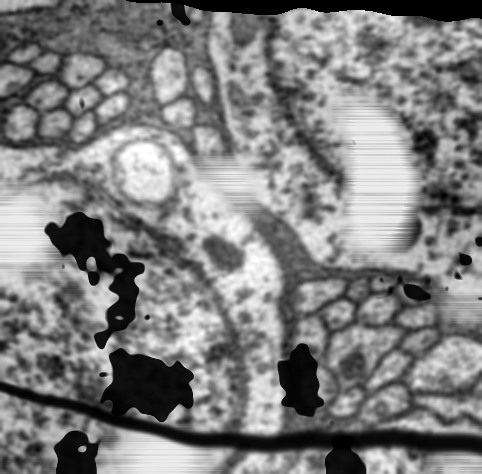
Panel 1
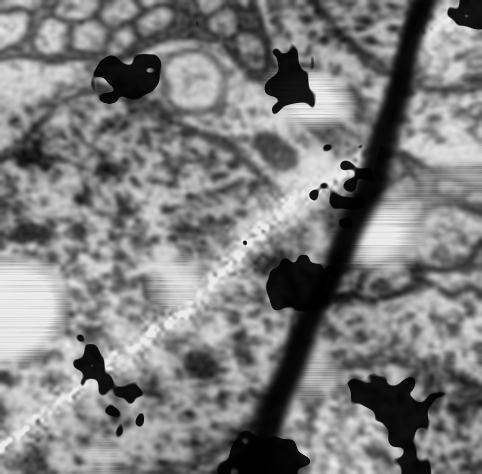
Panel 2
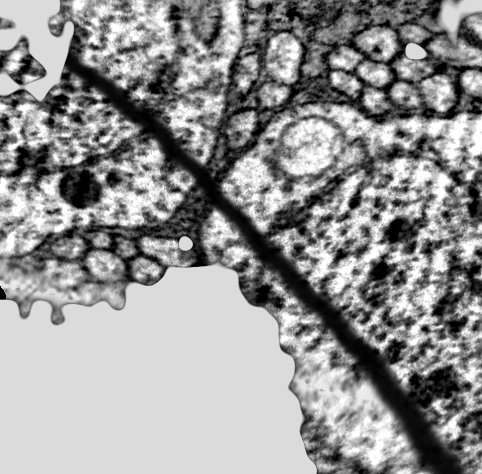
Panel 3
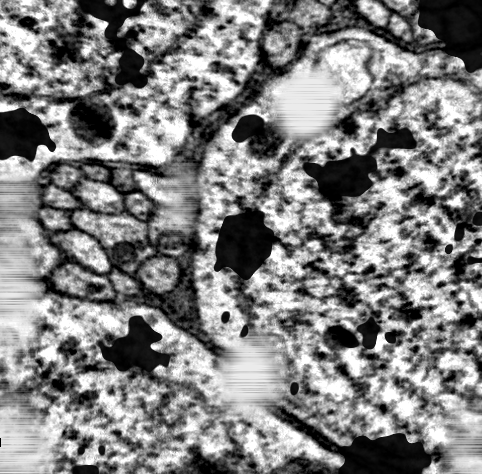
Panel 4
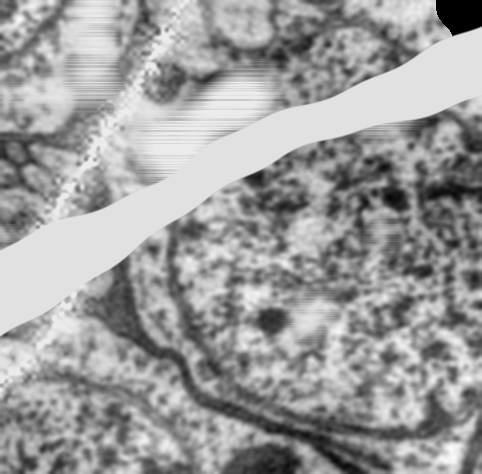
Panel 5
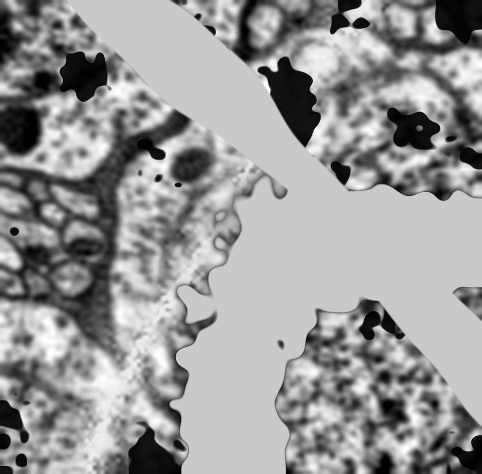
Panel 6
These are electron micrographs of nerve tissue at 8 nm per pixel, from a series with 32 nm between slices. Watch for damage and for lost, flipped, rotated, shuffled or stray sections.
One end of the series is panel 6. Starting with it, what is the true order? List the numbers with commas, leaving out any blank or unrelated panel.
6, 4, 5, 2, 1, 3

